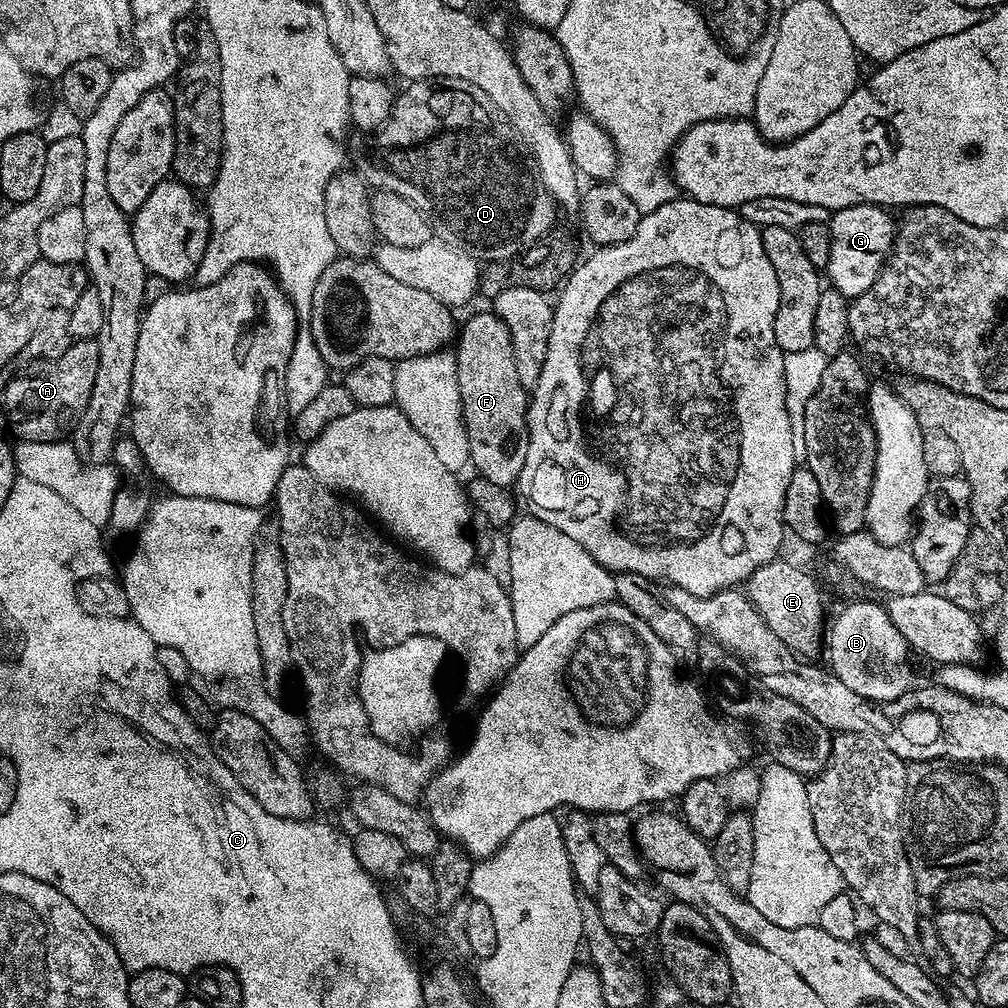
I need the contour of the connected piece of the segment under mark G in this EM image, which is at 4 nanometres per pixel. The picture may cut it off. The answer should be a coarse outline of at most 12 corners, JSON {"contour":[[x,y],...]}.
{"contour":[[879,204],[832,212],[826,280],[866,294],[896,224]]}

